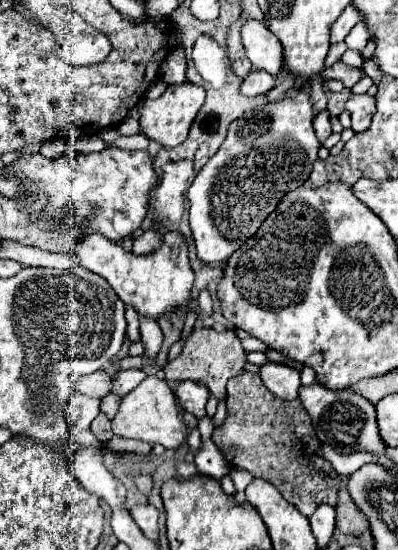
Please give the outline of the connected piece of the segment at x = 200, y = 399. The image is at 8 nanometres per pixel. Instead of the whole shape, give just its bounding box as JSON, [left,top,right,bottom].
[174,381,208,417]

